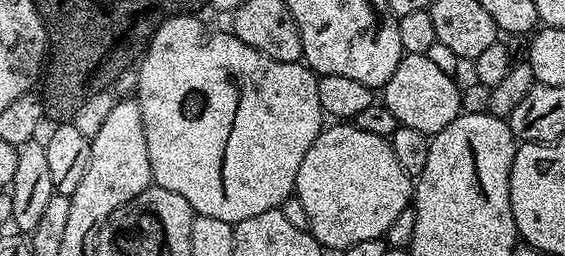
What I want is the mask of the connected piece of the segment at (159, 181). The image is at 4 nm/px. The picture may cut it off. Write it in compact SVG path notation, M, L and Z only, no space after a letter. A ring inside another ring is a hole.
M174 20L161 28L160 35L156 36L156 41L148 54L147 63L144 64L136 96L144 105L146 150L150 158L150 170L155 187L174 190L174 194L182 194L182 198L190 202L195 215L222 218L222 222L233 226L246 218L254 218L254 214L266 214L266 210L280 208L283 201L293 195L298 178L298 166L302 166L306 150L310 150L310 146L319 138L326 124L322 102L318 102L318 77L307 64L271 60L258 50L246 46L246 42L242 42L232 33L226 36L212 35L192 20Z

